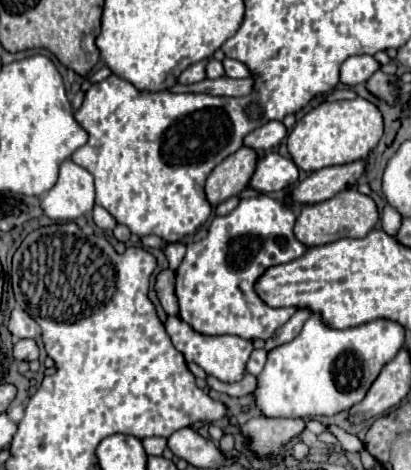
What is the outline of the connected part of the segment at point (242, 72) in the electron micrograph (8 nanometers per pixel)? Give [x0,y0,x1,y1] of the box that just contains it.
[222,58,250,78]

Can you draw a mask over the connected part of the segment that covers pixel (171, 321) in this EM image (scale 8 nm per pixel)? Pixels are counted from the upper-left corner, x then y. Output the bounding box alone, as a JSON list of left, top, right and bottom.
[164,316,254,384]

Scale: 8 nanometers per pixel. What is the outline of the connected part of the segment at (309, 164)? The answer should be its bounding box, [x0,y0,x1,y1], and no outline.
[288,98,382,172]

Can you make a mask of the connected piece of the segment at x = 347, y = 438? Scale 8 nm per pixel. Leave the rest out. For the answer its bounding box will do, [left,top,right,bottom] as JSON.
[326,425,364,452]

